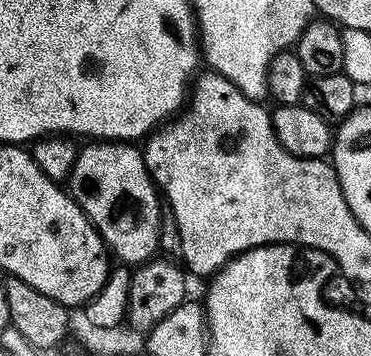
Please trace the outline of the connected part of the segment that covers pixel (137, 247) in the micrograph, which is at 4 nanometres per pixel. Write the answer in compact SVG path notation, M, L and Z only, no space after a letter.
M90 141L87 142L87 147L83 146L78 152L78 156L75 159L75 165L71 169L70 176L68 178L68 190L73 195L74 200L80 205L80 209L90 219L90 223L100 233L100 237L106 243L106 249L110 252L111 256L119 264L122 265L137 265L140 263L146 263L152 258L155 258L159 254L158 242L160 241L160 219L161 209L164 206L163 200L160 198L160 192L155 184L154 178L150 176L150 170L146 167L146 162L142 156L142 151L139 150L133 142L130 141Z

